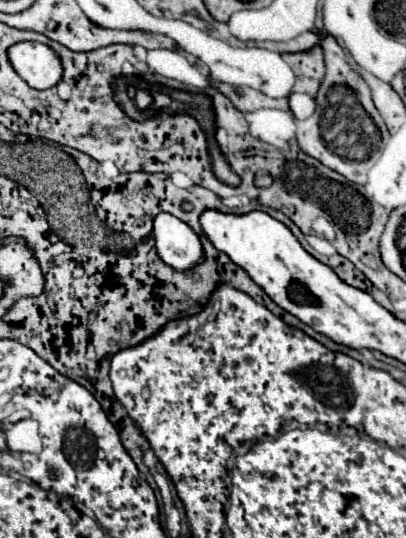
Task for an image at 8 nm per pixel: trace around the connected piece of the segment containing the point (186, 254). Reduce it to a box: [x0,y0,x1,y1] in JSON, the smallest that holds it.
[153,212,203,270]

